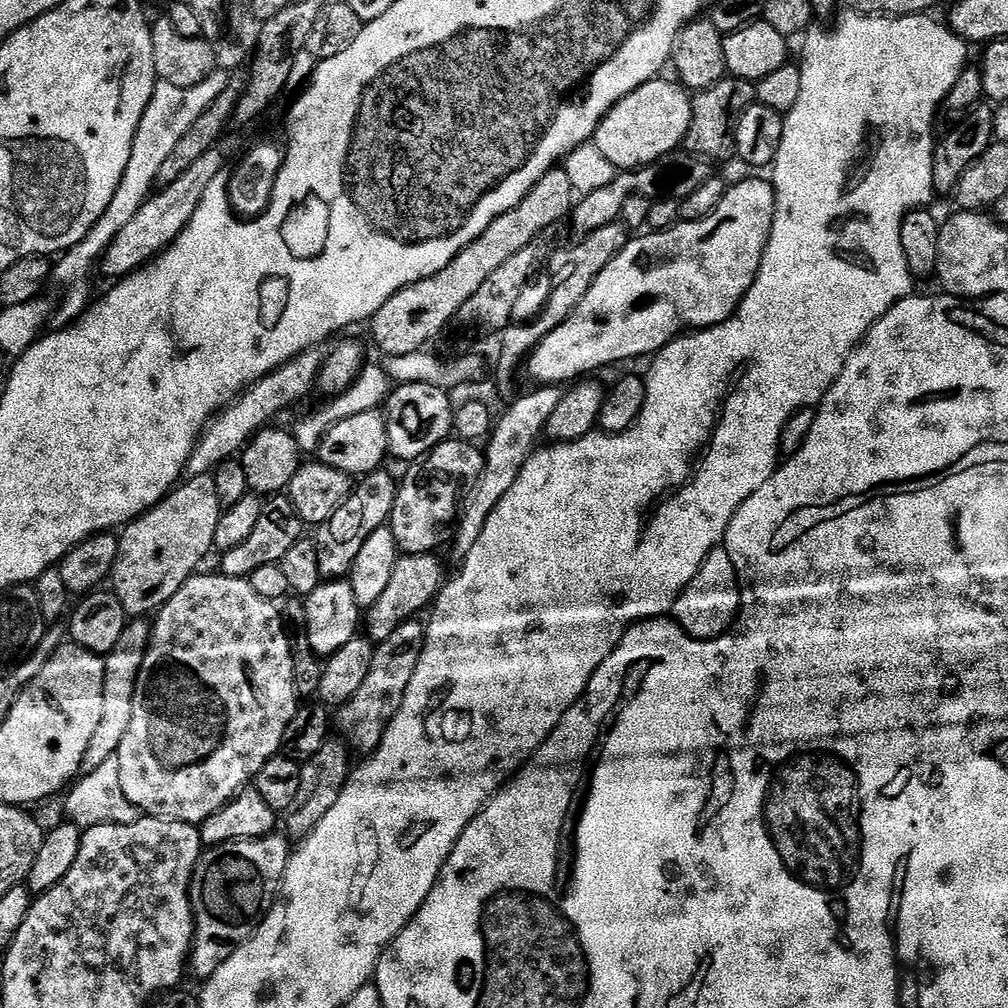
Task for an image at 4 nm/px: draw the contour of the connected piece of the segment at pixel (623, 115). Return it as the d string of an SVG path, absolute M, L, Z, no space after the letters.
M657 78L638 86L638 90L626 94L626 98L618 101L600 119L600 125L596 128L594 143L596 149L602 154L602 158L606 158L606 162L613 164L617 170L647 168L648 165L656 163L657 160L662 159L664 156L673 155L679 149L676 147L679 144L681 147L685 143L690 130L690 122L692 121L692 96L689 89L675 79L672 79L673 81L664 79Z

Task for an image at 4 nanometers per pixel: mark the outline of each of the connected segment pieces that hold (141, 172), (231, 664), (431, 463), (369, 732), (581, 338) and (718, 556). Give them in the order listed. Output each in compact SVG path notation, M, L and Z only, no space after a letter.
M204 81L198 86L179 88L160 82L153 88L148 108L144 111L142 122L134 134L132 153L130 162L126 166L126 174L122 174L122 182L110 202L110 206L106 206L102 218L98 218L98 222L94 222L94 226L86 234L86 238L82 238L82 242L78 242L68 249L55 261L54 280L68 287L60 304L58 300L54 308L54 324L57 329L66 328L69 324L79 320L84 309L88 307L90 303L88 279L91 278L92 272L94 276L97 271L100 258L110 246L110 242L114 240L114 234L118 234L118 230L122 230L122 226L126 226L126 222L130 222L130 218L134 218L134 214L138 214L138 210L148 199L162 162L166 162L167 156L174 151L174 146L178 146L178 142L182 142L182 138L190 130L193 122L211 104L212 89L210 90L210 85L209 81Z
M191 576L160 609L156 620L156 633L151 633L151 647L147 649L142 662L140 676L136 679L136 691L133 694L133 713L129 729L122 738L120 748L114 758L118 762L118 774L122 782L122 794L145 817L154 820L166 820L173 824L191 824L198 826L210 814L222 810L235 796L239 796L255 781L256 776L281 751L284 743L284 727L294 718L298 707L297 701L284 700L292 692L292 664L287 660L288 644L284 641L284 624L282 612L273 601L262 598L253 592L247 579L238 576Z
M449 438L438 447L423 457L408 473L404 480L399 481L396 489L396 501L392 507L390 527L394 534L394 542L397 549L406 556L427 556L437 551L439 544L444 544L453 539L454 529L458 523L458 517L464 499L472 492L472 487L480 480L484 469L484 452L476 444L464 440L468 438Z
M416 618L407 620L402 626L398 626L398 630L394 630L394 634L390 634L390 638L381 640L375 645L376 653L370 662L366 678L362 678L354 698L350 698L350 702L338 712L340 732L349 745L375 746L382 742L384 731L388 729L388 722L395 718L402 706L406 686L410 684L420 651L424 648L426 628L423 623L419 624L420 622Z
M767 179L740 180L736 185L729 187L724 193L722 202L706 218L677 223L677 228L668 228L665 232L652 232L649 236L640 236L629 239L628 245L618 253L609 264L595 273L593 282L588 288L588 293L580 300L578 307L564 320L556 325L553 332L548 332L540 339L539 344L532 349L527 357L528 372L536 379L540 386L564 386L569 382L579 381L587 372L596 372L599 368L608 368L611 364L620 364L623 360L636 360L639 356L651 357L662 351L671 340L675 340L685 330L699 330L712 328L715 324L726 322L736 313L736 306L750 290L756 281L764 251L768 245L768 236L772 233L772 218L774 215L774 189Z
M718 546L684 588L670 614L676 626L693 640L713 640L723 635L735 621L740 608L740 594L735 565L730 562L728 552Z

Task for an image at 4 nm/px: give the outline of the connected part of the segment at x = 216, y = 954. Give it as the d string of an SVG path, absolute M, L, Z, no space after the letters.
M283 835L263 836L260 840L235 840L230 844L219 844L217 848L209 848L196 862L196 870L192 874L192 914L196 922L196 934L192 937L190 953L190 972L206 982L234 954L240 945L247 942L249 936L256 931L266 912L268 888L281 883L284 872L288 868L290 844Z

